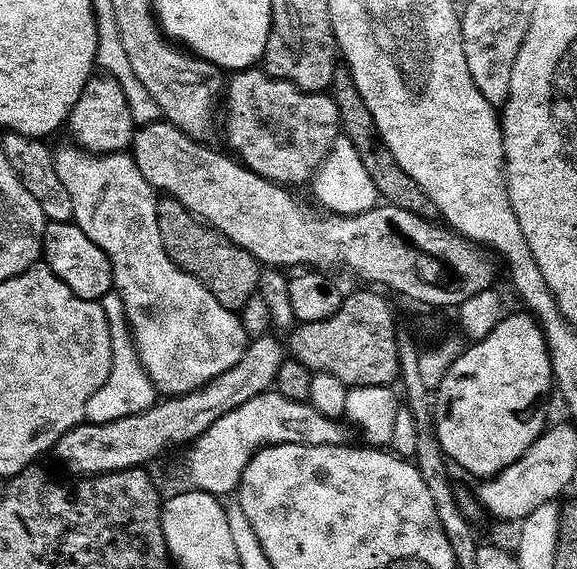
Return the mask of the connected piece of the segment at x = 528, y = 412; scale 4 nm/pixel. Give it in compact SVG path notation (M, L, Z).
M511 314L504 315L503 320L497 326L497 330L493 330L493 334L489 334L489 338L485 338L484 340L476 340L474 343L470 345L471 349L460 351L459 357L453 362L453 366L448 372L445 374L445 378L439 383L437 389L437 399L433 404L433 411L435 414L435 435L439 438L439 444L443 447L443 455L446 457L448 461L453 465L460 464L461 467L464 468L465 471L468 472L471 476L479 476L478 478L490 478L493 476L499 475L499 473L504 472L506 468L509 466L513 466L520 458L525 455L537 441L539 441L540 436L543 435L545 429L548 427L549 421L547 421L547 399L550 398L551 392L553 396L553 389L556 387L555 382L555 371L553 370L553 366L551 365L551 351L547 348L547 339L545 338L545 334L543 333L543 329L540 328L538 320L535 319L534 316L530 314L522 314L523 316L511 316Z

